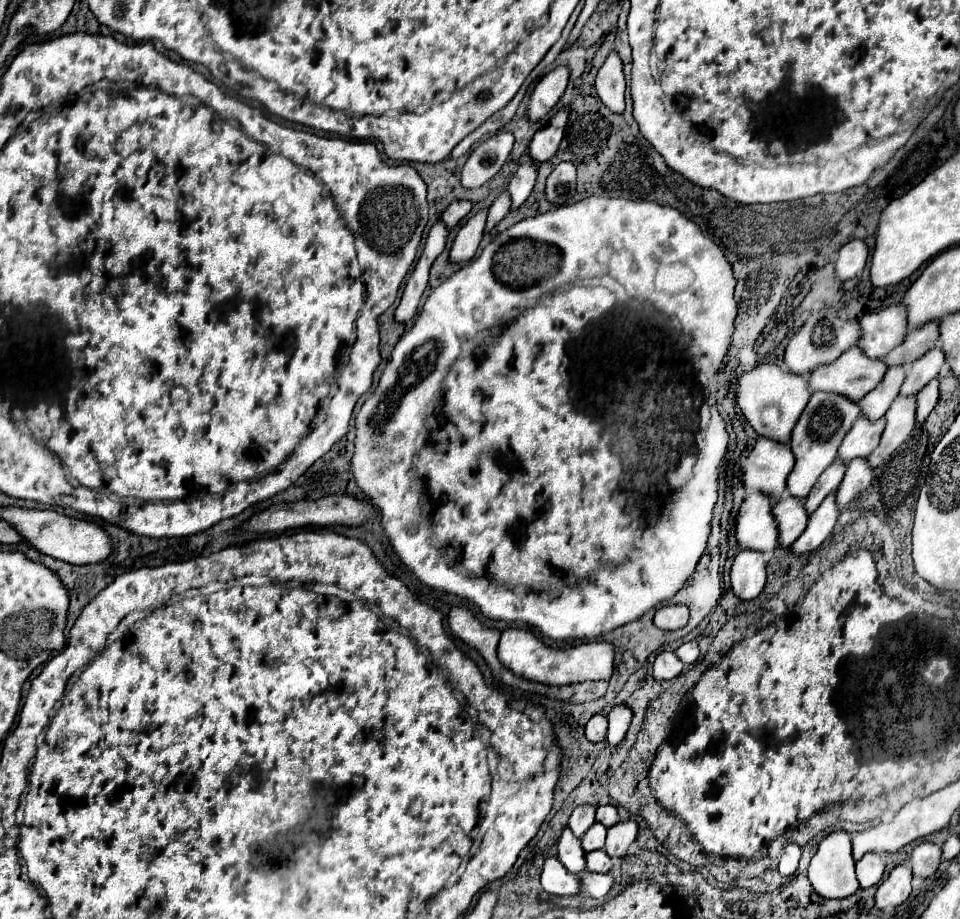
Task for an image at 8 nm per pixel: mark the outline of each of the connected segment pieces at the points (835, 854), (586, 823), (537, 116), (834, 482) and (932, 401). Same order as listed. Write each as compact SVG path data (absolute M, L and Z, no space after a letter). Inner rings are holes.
M835 830L821 840L809 864L809 880L813 890L823 898L845 898L859 890L859 882L855 876L855 860L851 856L851 836L845 830Z
M577 806L569 818L569 828L577 838L581 838L591 824L595 824L595 806Z
M559 66L537 82L529 100L529 110L527 110L529 122L539 122L553 110L553 106L565 92L567 80L569 80L569 70L565 66Z
M835 460L835 464L831 464L831 468L827 468L827 472L823 472L823 476L819 476L819 484L815 484L815 488L811 490L811 496L807 496L807 500L803 500L805 512L813 514L819 508L819 504L825 500L825 496L839 488L843 474L845 474L845 464Z
M931 380L931 382L915 396L915 400L917 400L915 420L917 420L917 424L921 424L921 422L931 414L931 410L935 408L935 404L937 404L937 400L939 400L939 382L937 382L937 380Z

